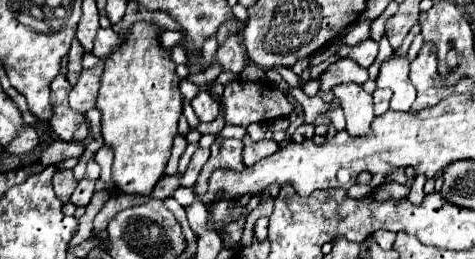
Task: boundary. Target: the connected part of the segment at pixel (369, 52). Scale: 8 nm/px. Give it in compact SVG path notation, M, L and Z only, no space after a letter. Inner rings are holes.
M369 38L369 40L361 42L361 44L357 44L357 46L339 46L339 50L335 54L339 58L351 58L361 68L369 68L375 62L377 50L379 50L379 44Z

